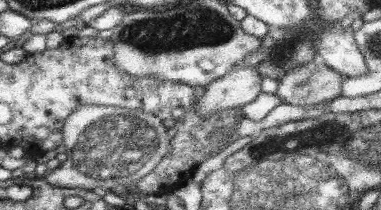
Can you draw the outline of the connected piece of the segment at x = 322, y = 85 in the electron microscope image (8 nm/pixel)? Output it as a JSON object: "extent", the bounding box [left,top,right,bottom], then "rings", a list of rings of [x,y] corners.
{"extent":[276,60,344,106],"rings":[[[317,60],[305,62],[303,65],[297,65],[297,68],[291,68],[279,79],[279,88],[276,96],[281,100],[282,104],[293,106],[312,106],[319,105],[321,102],[329,103],[331,100],[341,95],[340,84],[344,78],[341,73],[337,73],[327,64],[321,64]]]}

